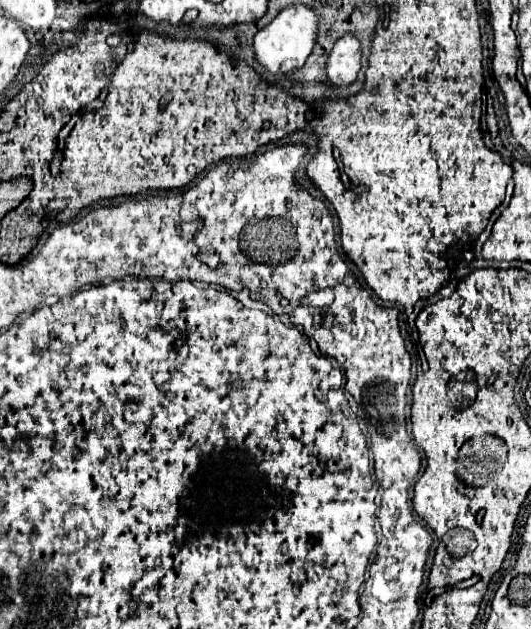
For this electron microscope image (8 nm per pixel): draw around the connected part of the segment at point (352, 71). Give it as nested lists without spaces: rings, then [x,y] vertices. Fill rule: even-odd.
[[[351,35],[341,37],[329,59],[327,59],[327,85],[331,89],[345,89],[351,85],[351,81],[357,79],[359,73],[359,61],[361,61],[361,51],[359,51],[359,41]]]

